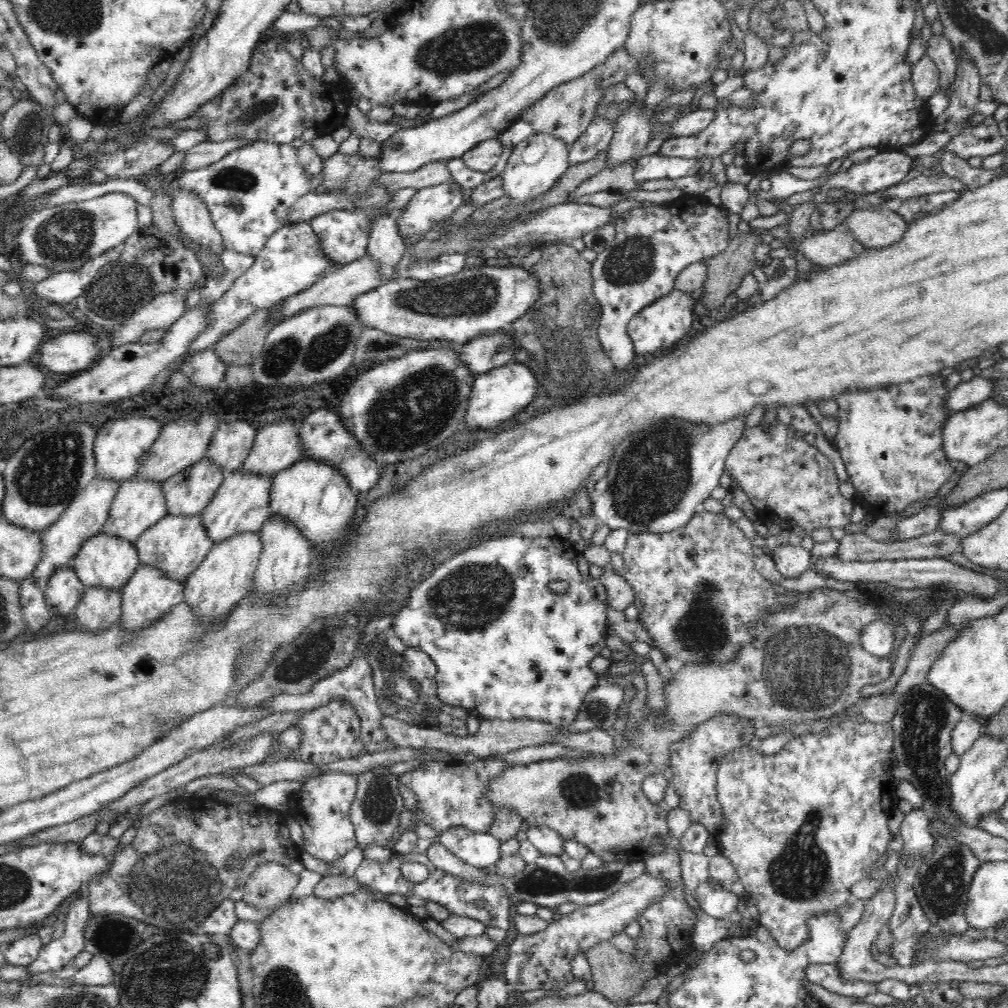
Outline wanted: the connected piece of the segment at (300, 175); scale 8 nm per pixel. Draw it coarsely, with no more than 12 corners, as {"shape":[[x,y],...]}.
{"shape":[[260,141],[180,189],[226,249],[256,256],[310,191],[292,144]]}

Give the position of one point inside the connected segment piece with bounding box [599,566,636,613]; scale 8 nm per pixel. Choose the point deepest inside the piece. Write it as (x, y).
(620, 595)

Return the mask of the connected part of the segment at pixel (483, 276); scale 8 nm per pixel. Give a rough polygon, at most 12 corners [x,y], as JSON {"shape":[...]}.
{"shape":[[520,266],[388,280],[352,302],[360,323],[462,346],[540,298]]}

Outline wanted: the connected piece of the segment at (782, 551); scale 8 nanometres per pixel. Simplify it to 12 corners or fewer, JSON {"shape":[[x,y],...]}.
{"shape":[[782,545],[770,556],[784,578],[811,568],[801,545]]}

